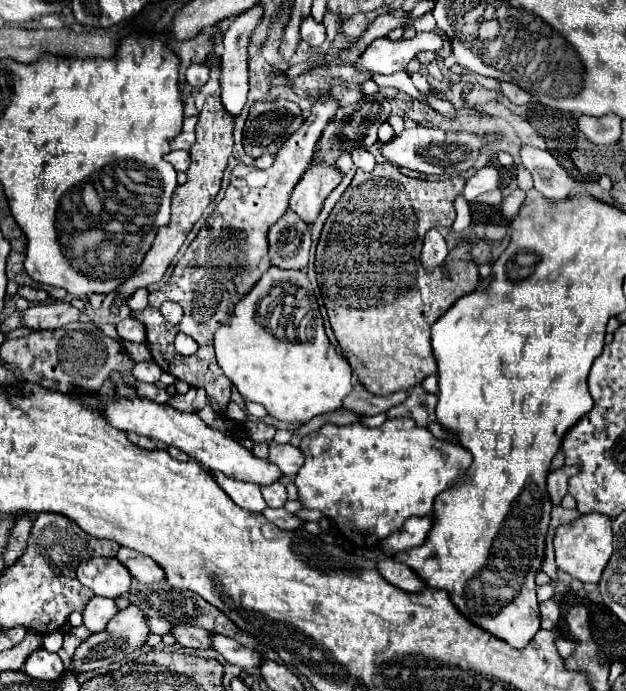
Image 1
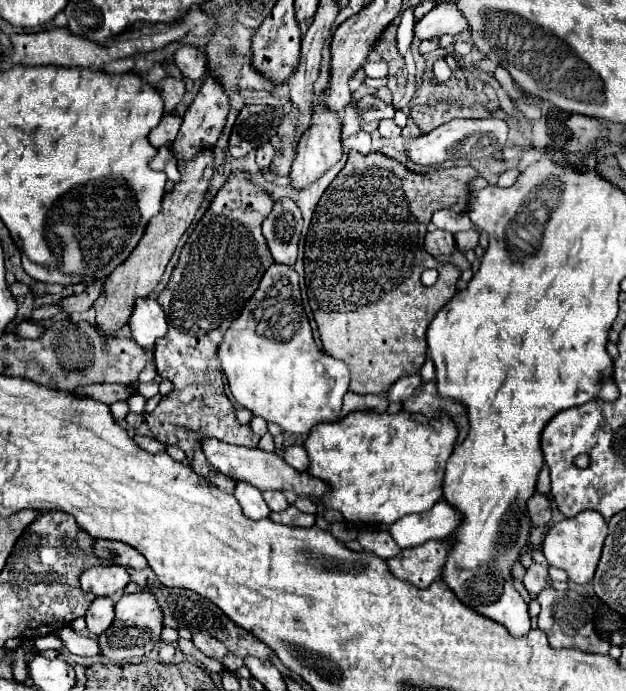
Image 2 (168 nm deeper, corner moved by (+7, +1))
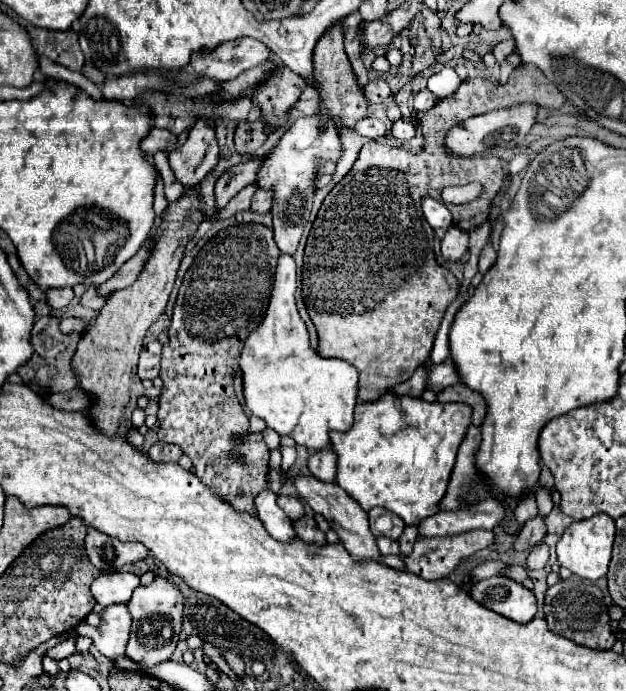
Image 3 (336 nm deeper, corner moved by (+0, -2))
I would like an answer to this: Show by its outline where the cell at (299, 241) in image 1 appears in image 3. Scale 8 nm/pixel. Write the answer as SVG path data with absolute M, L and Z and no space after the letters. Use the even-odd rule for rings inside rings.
M305 116L291 124L285 136L277 142L275 154L267 158L263 170L259 170L259 180L263 180L265 188L273 192L273 234L279 250L283 254L295 254L303 226L309 218L313 196L315 196L315 180L321 168L329 164L337 164L341 158L341 136L335 122L327 120L321 124L319 116ZM325 126L325 130L321 130Z

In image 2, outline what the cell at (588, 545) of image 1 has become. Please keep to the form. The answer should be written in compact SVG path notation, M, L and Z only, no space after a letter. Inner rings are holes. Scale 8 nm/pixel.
M582 511L572 519L564 519L564 521L556 523L548 531L548 535L542 543L542 553L546 555L546 559L552 567L564 569L568 573L570 581L588 583L594 577L596 565L598 565L598 559L600 559L600 551L602 551L602 545L604 545L606 539L606 531L608 531L606 521L600 513Z

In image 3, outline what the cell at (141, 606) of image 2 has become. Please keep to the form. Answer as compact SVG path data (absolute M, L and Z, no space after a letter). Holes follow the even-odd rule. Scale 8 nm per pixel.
M157 576L149 586L135 588L127 604L133 618L131 638L127 644L127 656L133 658L135 662L141 662L143 668L153 668L161 662L167 662L179 642L183 606L185 606L185 596L181 594L181 590L161 576Z

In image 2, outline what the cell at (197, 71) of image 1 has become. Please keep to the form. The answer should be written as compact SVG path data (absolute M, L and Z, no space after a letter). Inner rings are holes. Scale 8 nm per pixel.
M180 47L174 55L178 69L182 71L182 75L186 79L200 79L206 73L206 57L202 53L202 49L196 47Z

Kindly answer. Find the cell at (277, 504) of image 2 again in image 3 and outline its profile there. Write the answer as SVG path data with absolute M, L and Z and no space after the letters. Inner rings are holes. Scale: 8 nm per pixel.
M279 496L277 498L279 506L283 508L283 512L287 512L287 516L291 520L299 520L301 516L305 516L305 508L303 508L303 502L299 498L293 498L293 496Z

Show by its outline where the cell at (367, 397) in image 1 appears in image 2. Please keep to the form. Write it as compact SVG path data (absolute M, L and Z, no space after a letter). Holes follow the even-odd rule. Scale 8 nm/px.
M406 375L406 377L400 377L388 391L386 391L386 399L388 403L404 403L412 391L422 385L422 379L420 375Z

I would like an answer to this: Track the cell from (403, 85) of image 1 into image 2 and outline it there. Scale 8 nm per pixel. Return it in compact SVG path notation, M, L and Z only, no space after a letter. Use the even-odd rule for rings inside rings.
M382 61L366 63L364 73L366 73L366 77L386 77L386 65Z

